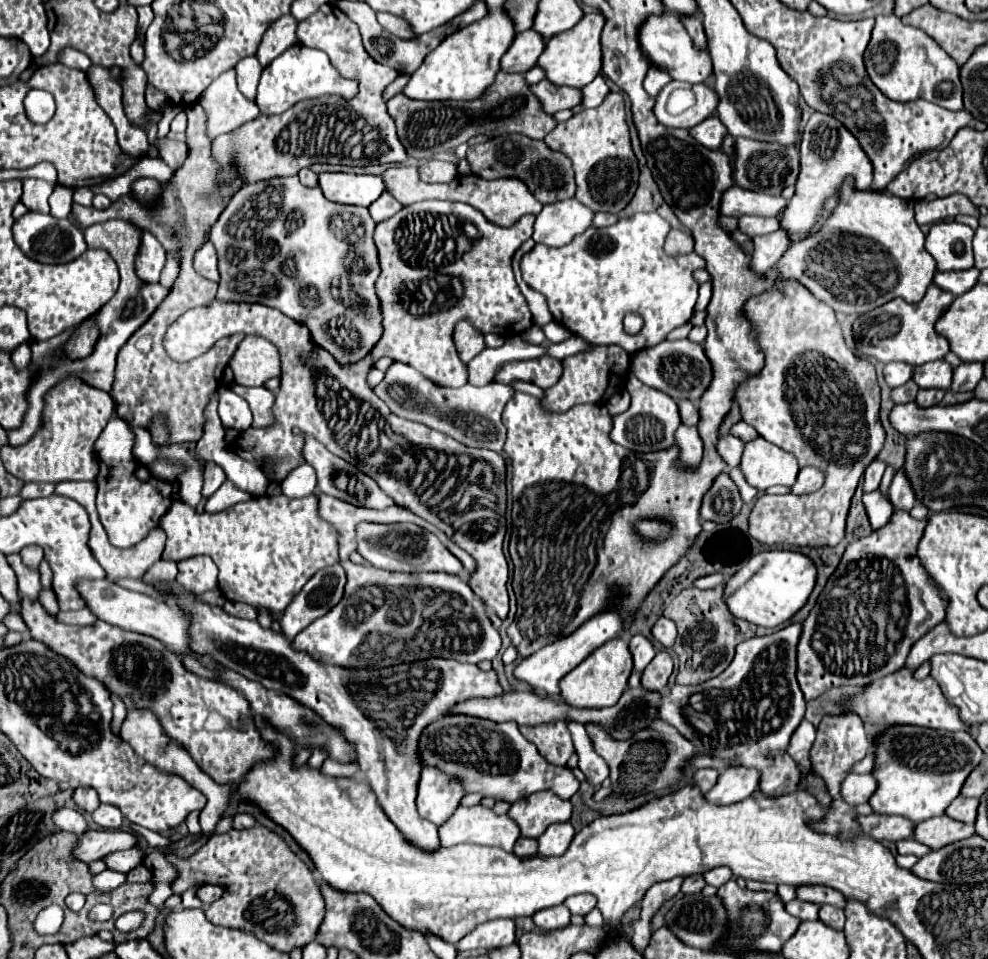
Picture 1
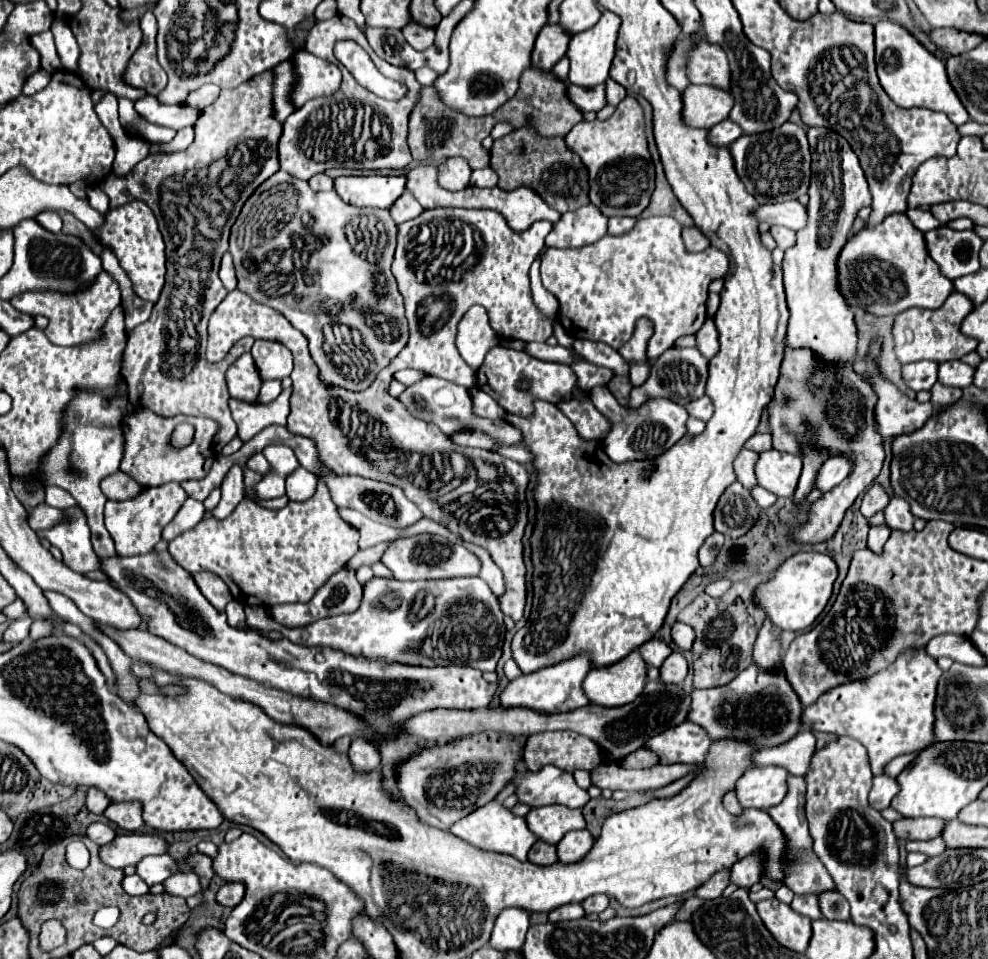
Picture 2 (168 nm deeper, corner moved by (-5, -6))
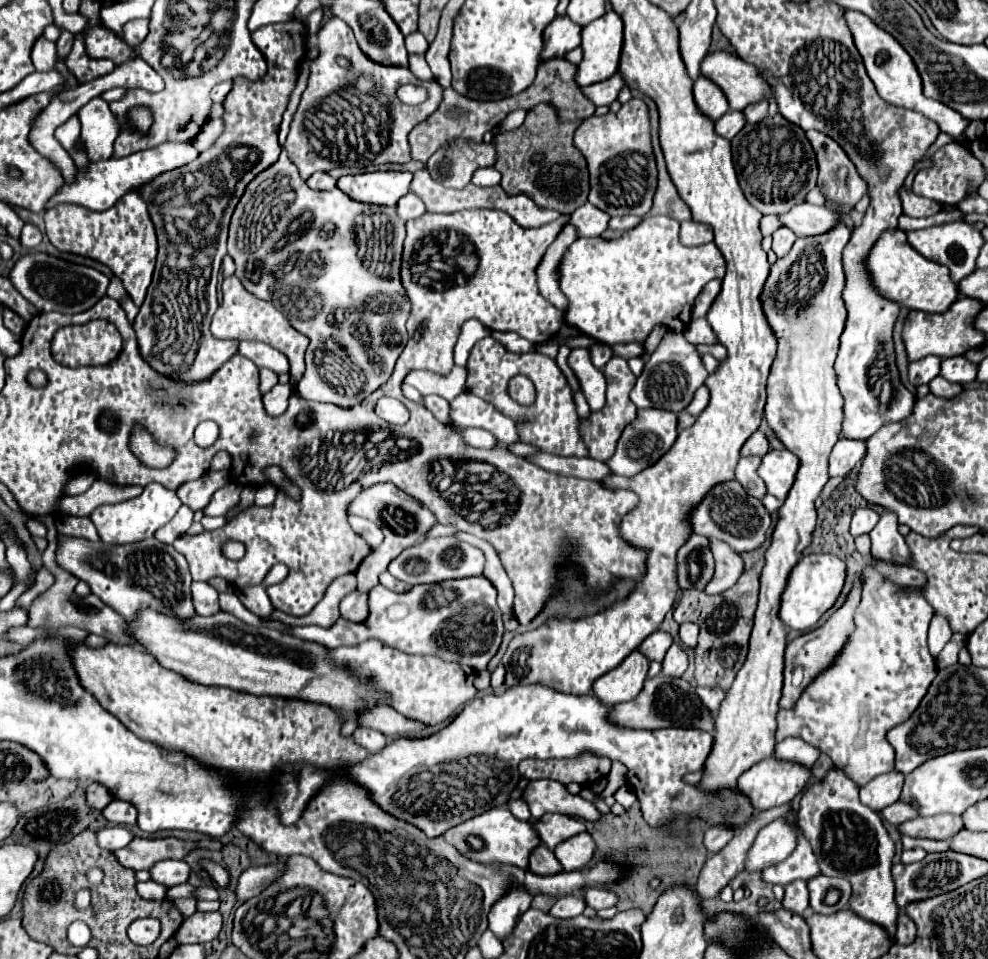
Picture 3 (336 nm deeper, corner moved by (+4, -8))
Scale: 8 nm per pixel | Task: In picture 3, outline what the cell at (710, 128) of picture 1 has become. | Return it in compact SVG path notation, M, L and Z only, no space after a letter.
M728 111L724 113L718 121L716 121L716 131L726 137L726 139L732 139L742 127L746 125L746 117L742 111Z

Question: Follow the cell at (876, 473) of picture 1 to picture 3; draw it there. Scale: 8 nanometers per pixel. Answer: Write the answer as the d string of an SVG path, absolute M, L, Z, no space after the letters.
M856 509L854 517L852 517L852 525L850 525L850 533L854 537L858 535L868 535L870 529L874 529L874 525L878 523L878 513L872 509Z

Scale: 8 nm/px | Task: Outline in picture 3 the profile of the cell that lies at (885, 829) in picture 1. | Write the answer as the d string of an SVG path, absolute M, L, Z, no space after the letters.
M934 815L934 817L916 817L900 827L902 835L910 837L926 837L926 839L946 839L954 837L960 829L964 829L962 815Z

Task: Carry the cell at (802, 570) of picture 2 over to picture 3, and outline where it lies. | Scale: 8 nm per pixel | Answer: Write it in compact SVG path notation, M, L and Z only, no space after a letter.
M830 553L804 555L792 569L780 603L780 619L790 629L812 629L820 617L836 603L846 581L846 563Z

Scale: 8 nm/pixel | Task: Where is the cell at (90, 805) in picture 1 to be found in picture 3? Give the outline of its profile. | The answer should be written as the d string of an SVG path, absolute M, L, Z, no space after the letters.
M90 783L90 785L88 785L86 797L88 797L88 803L90 803L94 809L104 809L104 807L112 801L110 791L108 791L104 785L98 785L98 783Z

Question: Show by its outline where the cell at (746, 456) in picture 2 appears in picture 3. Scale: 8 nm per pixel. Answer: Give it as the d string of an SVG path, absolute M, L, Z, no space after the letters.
M740 457L738 467L736 467L736 479L744 485L744 489L752 497L758 497L758 499L762 499L766 495L766 485L756 473L760 463L762 463L760 457Z

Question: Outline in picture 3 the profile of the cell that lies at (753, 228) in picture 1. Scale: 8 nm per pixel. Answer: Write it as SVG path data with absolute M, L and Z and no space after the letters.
M786 227L778 229L772 237L774 237L774 241L772 241L772 251L774 251L778 257L784 257L784 255L792 249L792 245L794 245L794 241L796 241L796 235L794 235L790 229L786 229Z

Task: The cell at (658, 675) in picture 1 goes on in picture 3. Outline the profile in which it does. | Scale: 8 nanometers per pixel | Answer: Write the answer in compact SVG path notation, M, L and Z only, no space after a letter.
M674 643L668 649L666 657L664 657L662 673L664 675L672 675L672 677L680 677L686 669L688 669L688 655L686 655L686 651L678 643Z

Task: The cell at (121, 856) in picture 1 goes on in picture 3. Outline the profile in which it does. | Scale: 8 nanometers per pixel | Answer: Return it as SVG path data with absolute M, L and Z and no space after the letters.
M160 861L158 865L154 865L154 869L150 869L150 875L156 883L162 883L166 887L174 887L180 883L186 883L192 875L192 869L186 861Z

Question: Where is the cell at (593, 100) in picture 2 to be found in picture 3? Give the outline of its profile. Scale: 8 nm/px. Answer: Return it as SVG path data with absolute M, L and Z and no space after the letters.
M616 73L614 77L602 81L602 83L594 83L588 87L582 87L584 95L590 97L596 105L610 105L618 99L618 93L626 87L626 83L622 81L622 75Z

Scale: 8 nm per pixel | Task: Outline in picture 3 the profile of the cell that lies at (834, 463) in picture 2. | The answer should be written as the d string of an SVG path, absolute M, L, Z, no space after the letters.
M840 439L830 453L830 477L844 477L866 453L866 443L860 439Z

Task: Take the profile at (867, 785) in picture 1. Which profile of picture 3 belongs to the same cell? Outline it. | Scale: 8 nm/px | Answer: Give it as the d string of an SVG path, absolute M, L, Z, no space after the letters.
M890 771L890 773L878 775L860 789L860 801L874 811L882 811L884 807L898 801L902 793L902 785L904 785L902 773Z

